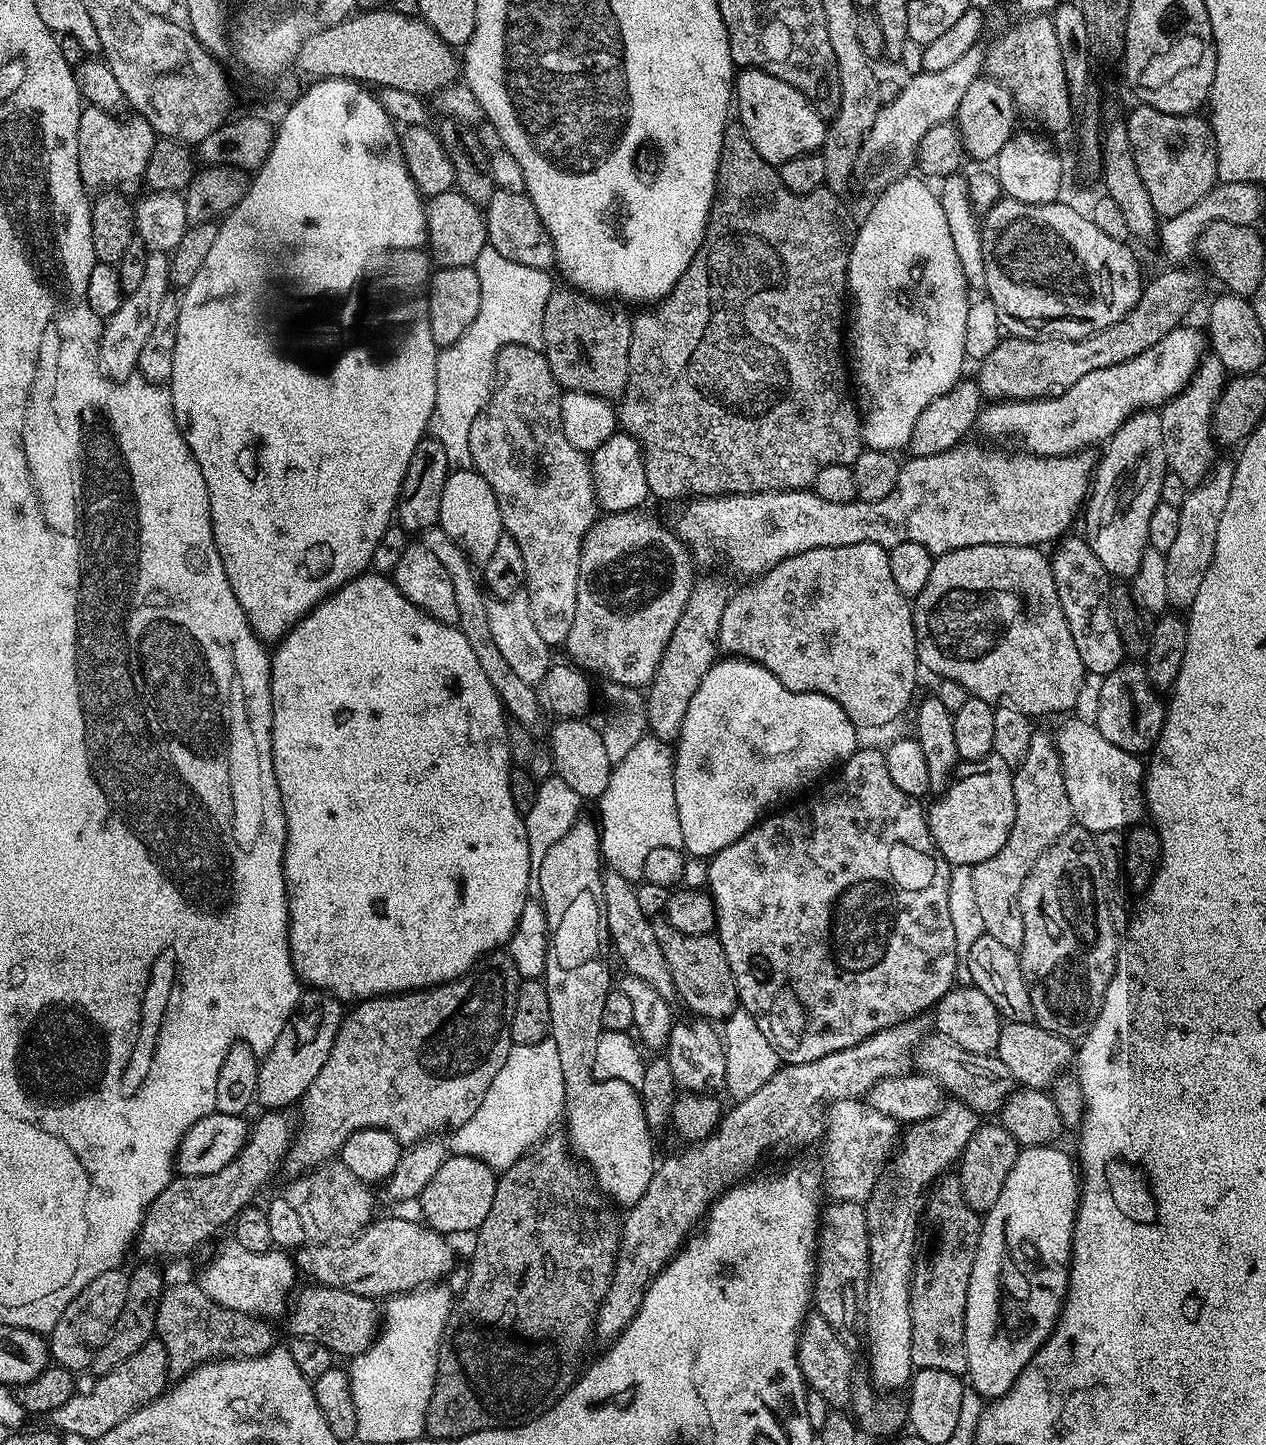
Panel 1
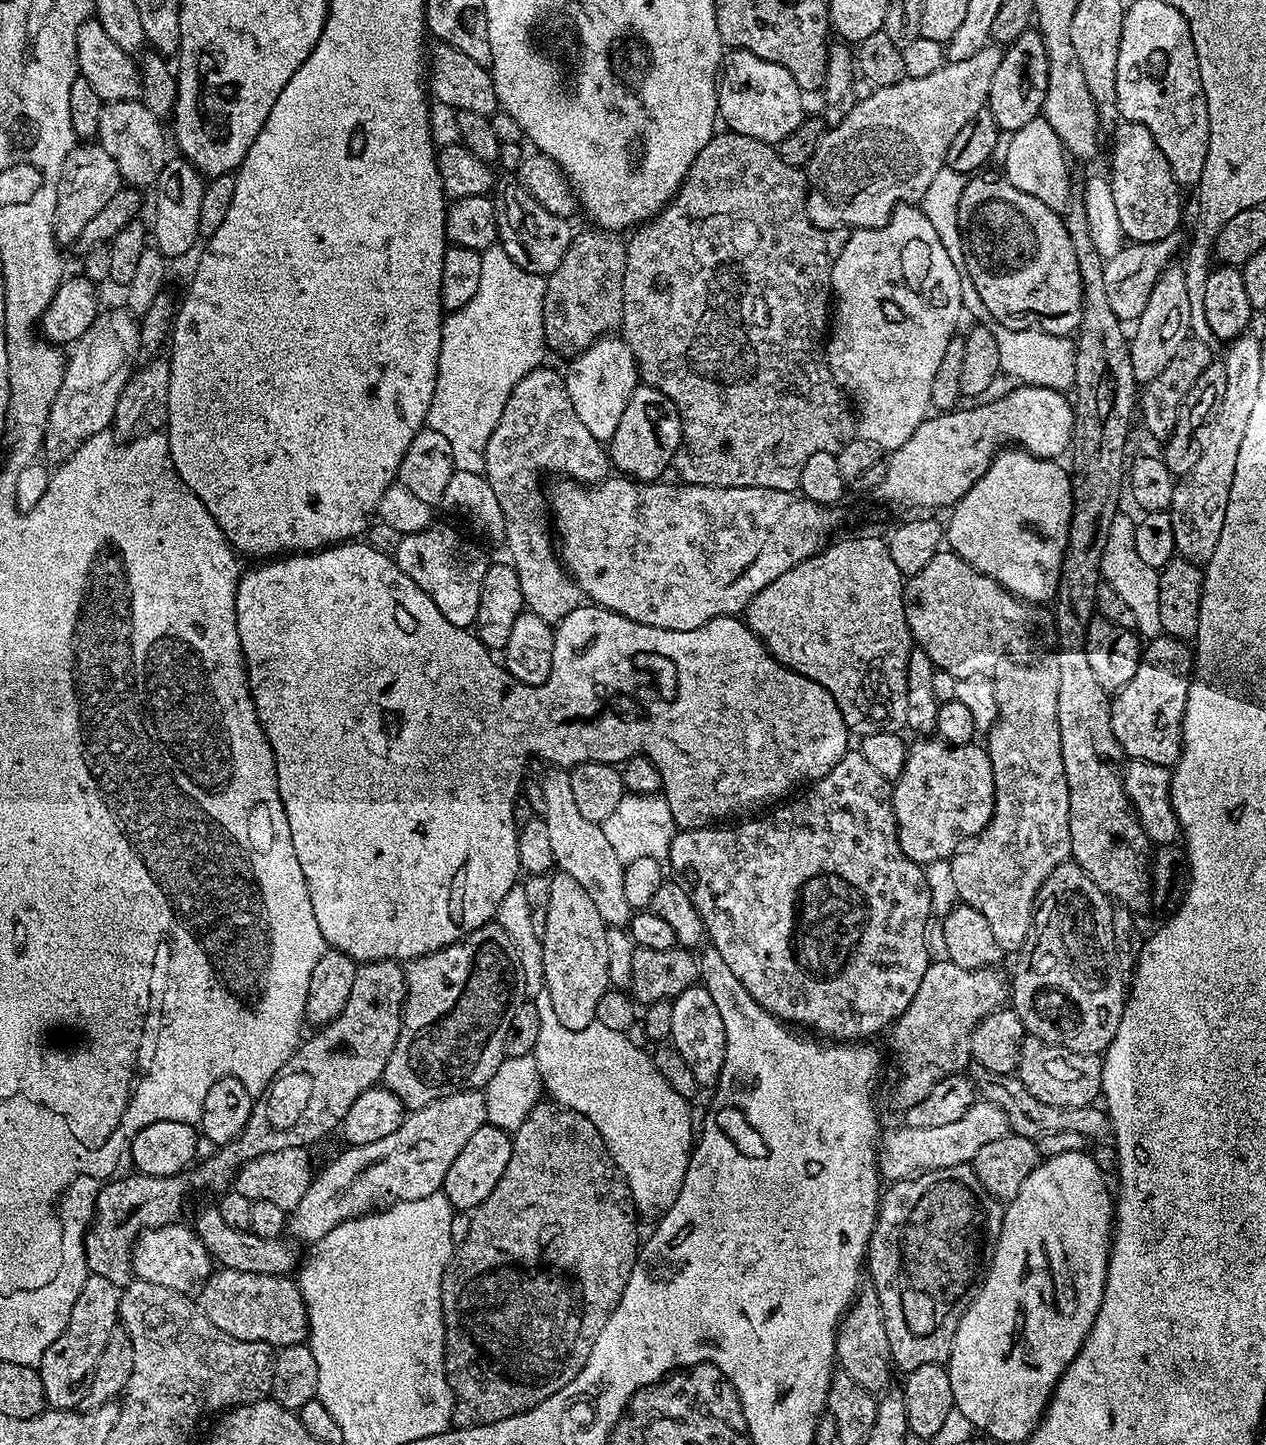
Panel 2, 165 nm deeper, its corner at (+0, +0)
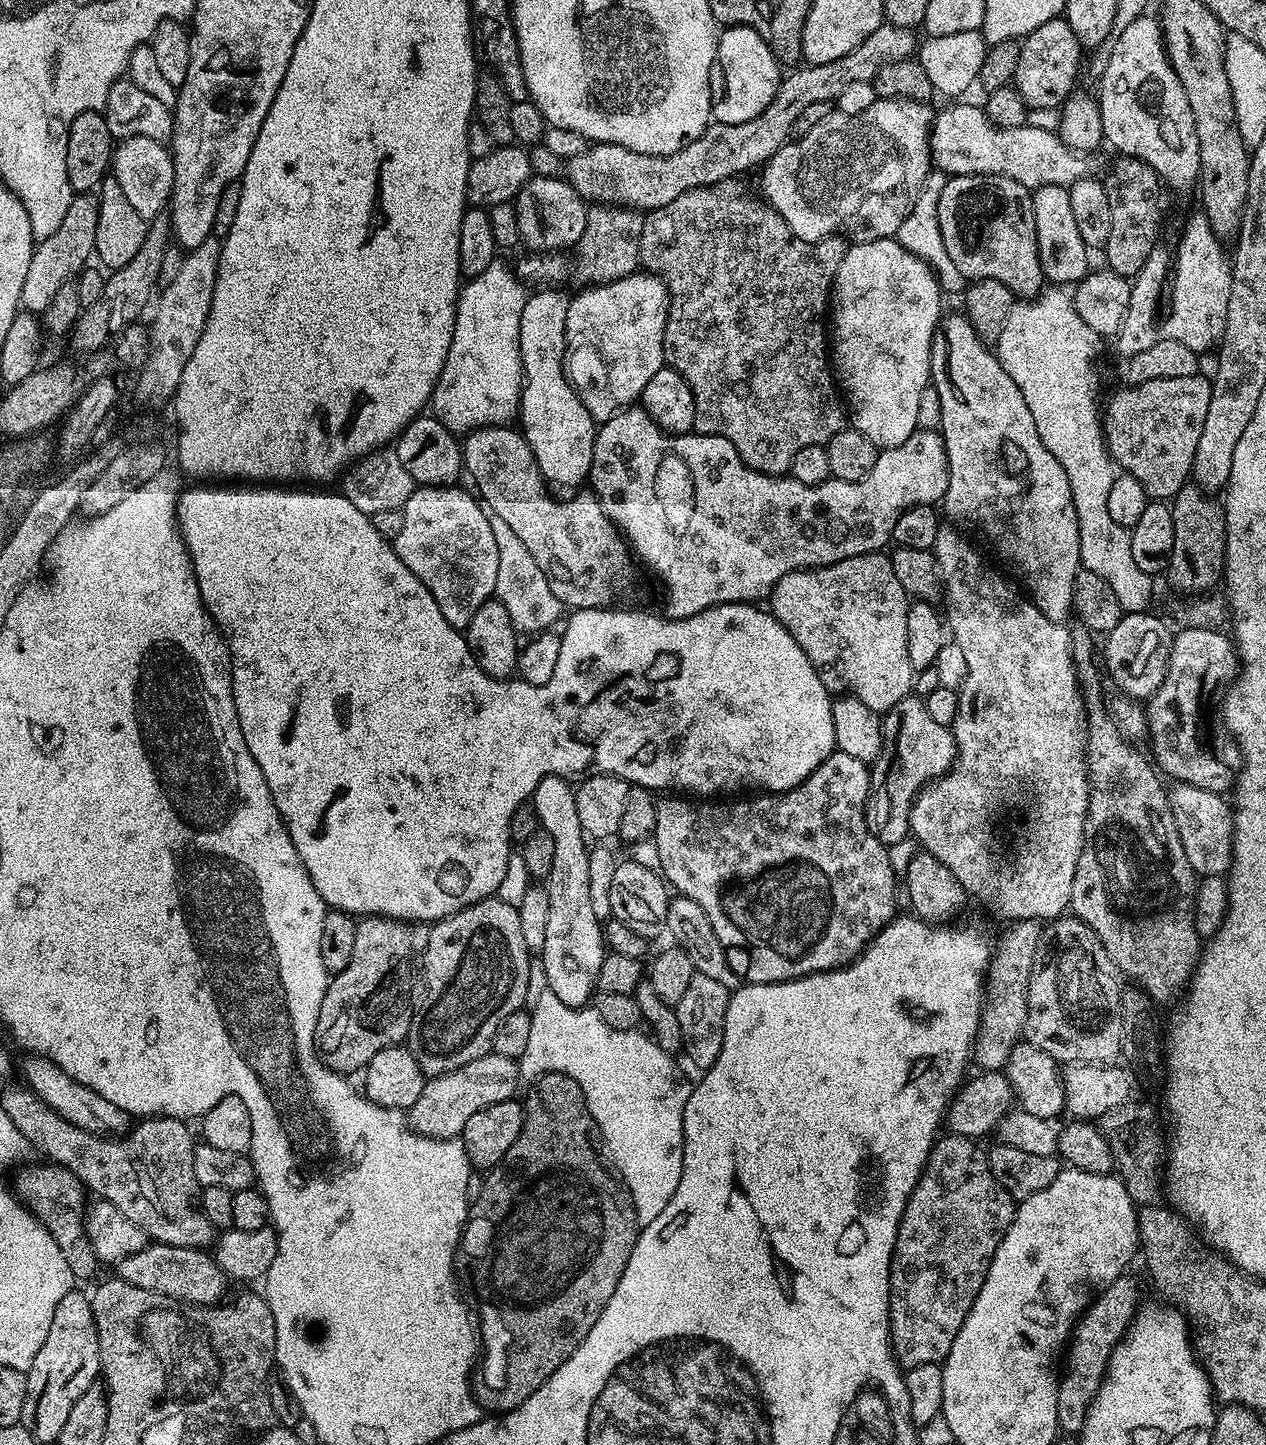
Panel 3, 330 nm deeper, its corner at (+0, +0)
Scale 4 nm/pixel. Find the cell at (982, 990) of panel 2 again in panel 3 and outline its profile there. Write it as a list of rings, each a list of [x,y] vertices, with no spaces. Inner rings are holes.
[[[1017,920],[1012,928],[1000,940],[1000,945],[995,945],[990,961],[990,979],[986,984],[986,999],[984,1001],[984,1014],[980,1021],[980,1032],[976,1035],[974,1045],[974,1064],[977,1069],[986,1072],[999,1072],[1010,1058],[1010,1050],[1021,1043],[1024,1034],[1024,1023],[1028,1013],[1028,987],[1030,974],[1036,961],[1036,953],[1042,943],[1042,924],[1038,920]]]

